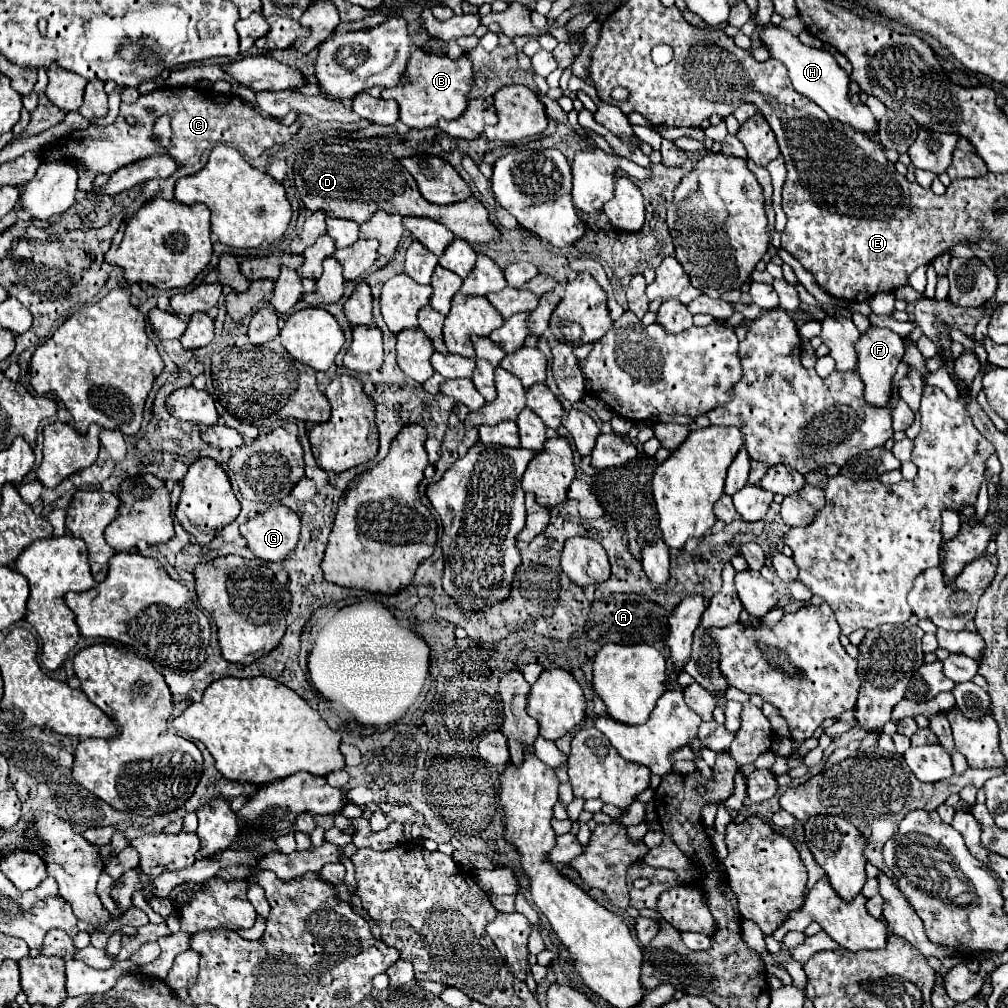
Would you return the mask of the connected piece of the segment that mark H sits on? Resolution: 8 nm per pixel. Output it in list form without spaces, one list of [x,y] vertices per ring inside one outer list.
[[[772,23],[766,25],[766,29],[760,33],[760,39],[770,49],[772,57],[776,57],[778,61],[782,61],[786,65],[790,81],[792,81],[792,85],[794,85],[794,89],[798,93],[802,93],[804,97],[808,97],[810,101],[814,101],[830,117],[834,117],[834,119],[838,119],[838,121],[842,121],[846,125],[852,125],[856,131],[866,133],[870,137],[878,135],[880,123],[874,119],[874,115],[868,109],[868,105],[864,105],[862,101],[856,103],[854,99],[850,99],[850,89],[848,89],[850,87],[850,75],[844,69],[838,67],[838,63],[832,57],[832,53],[828,53],[824,49],[808,47],[808,45],[800,43],[788,31],[782,31],[776,25],[772,25]]]

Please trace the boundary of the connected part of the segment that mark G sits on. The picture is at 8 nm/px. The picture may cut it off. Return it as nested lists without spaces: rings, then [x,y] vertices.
[[[272,505],[264,513],[258,513],[254,519],[242,523],[240,535],[248,541],[250,551],[258,559],[282,561],[298,543],[300,519],[292,509]]]

